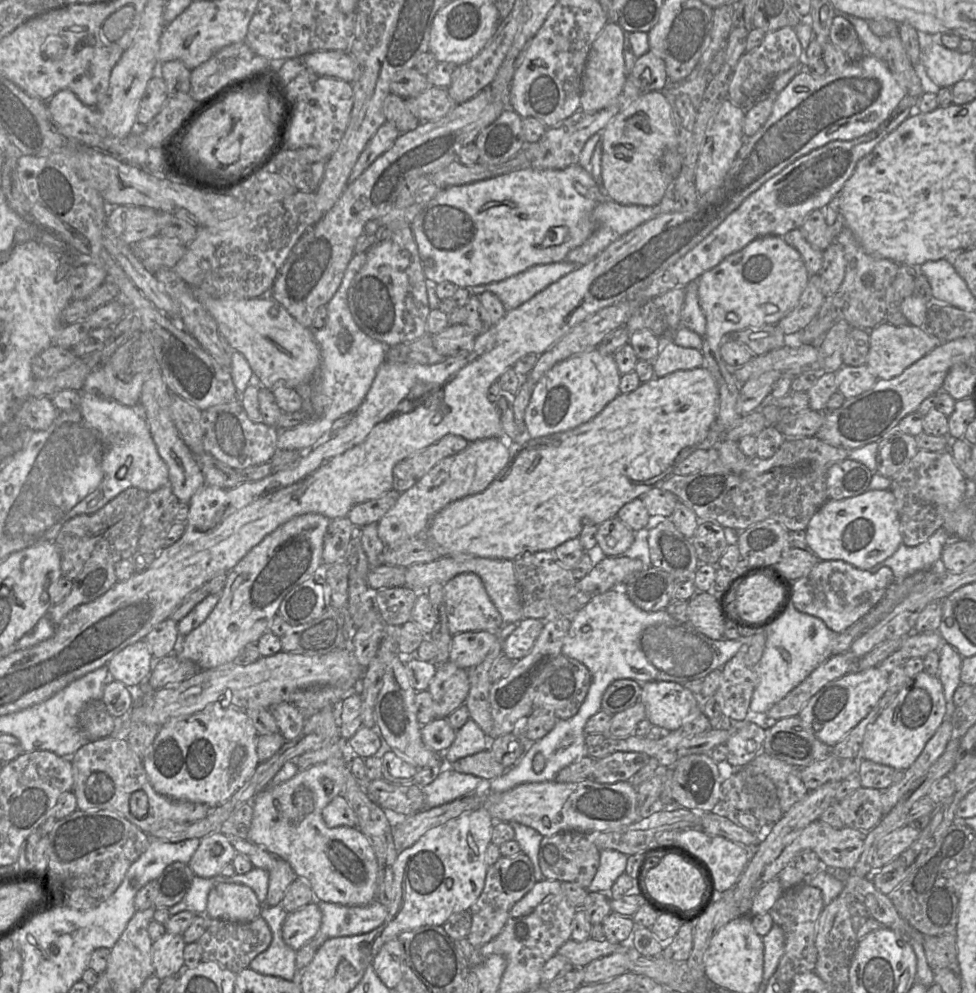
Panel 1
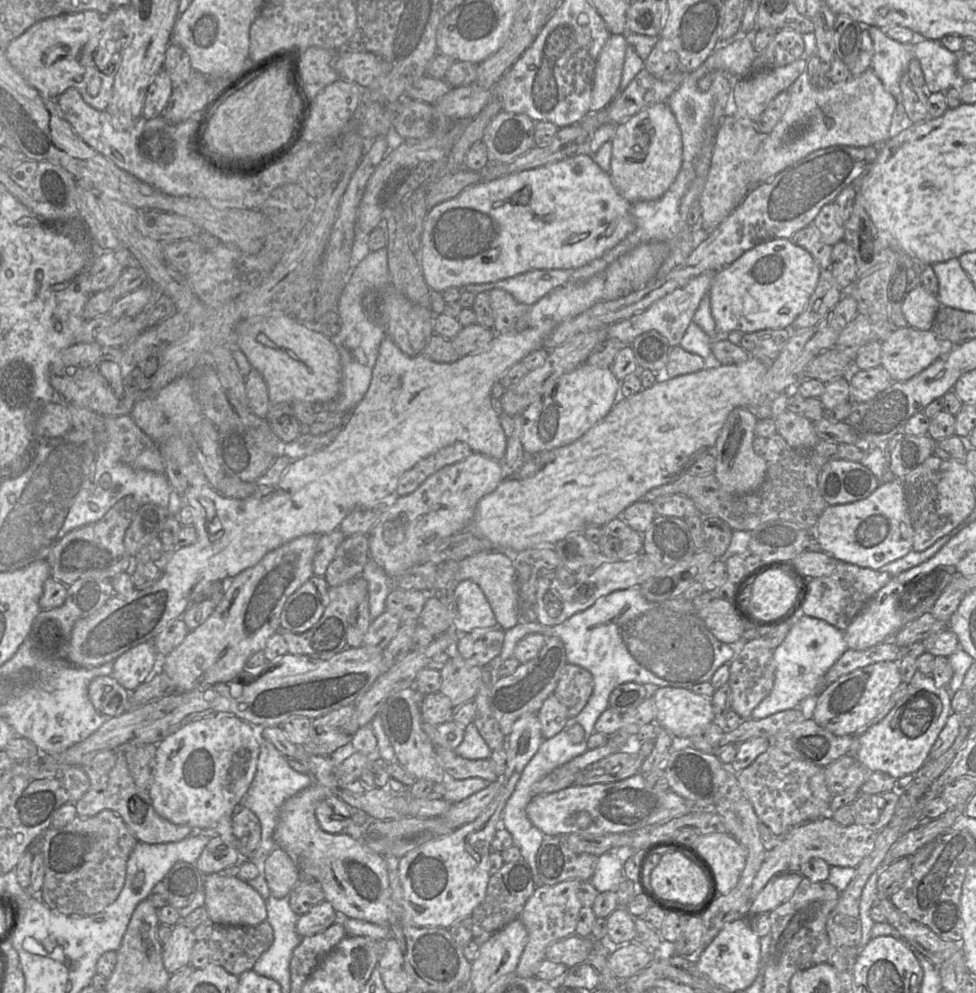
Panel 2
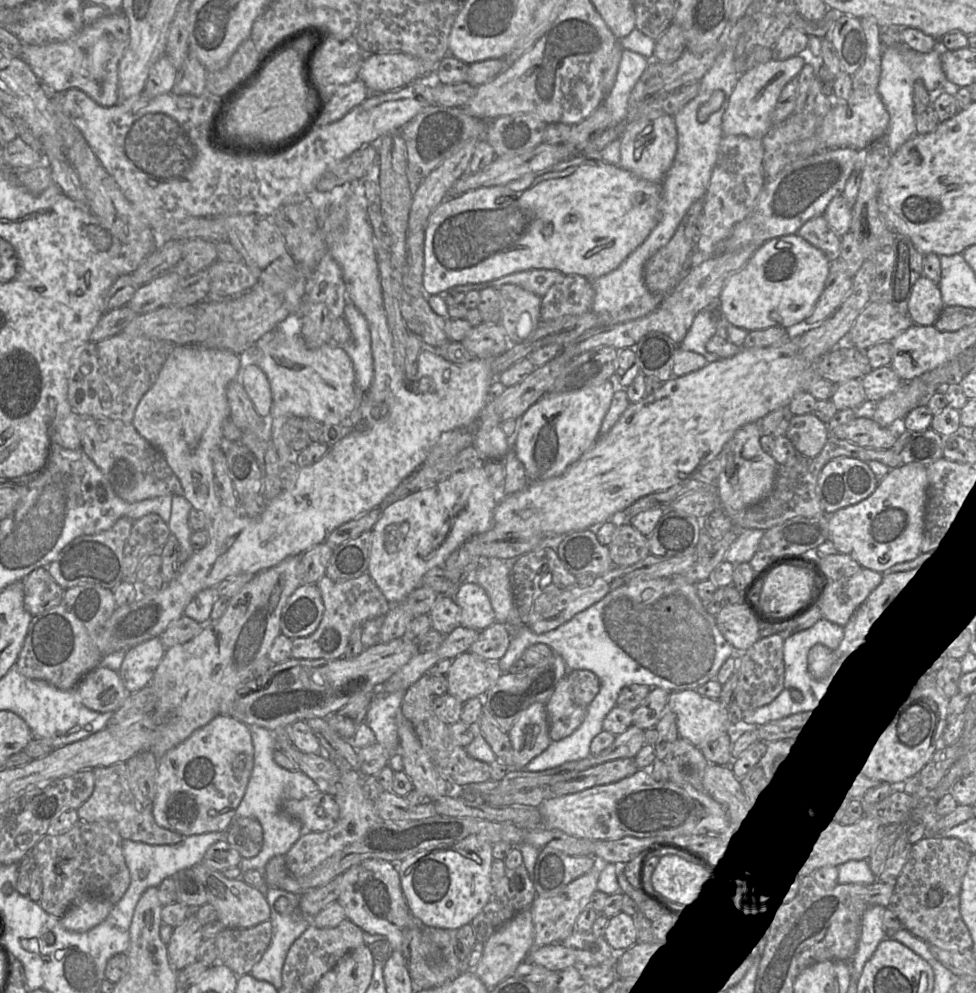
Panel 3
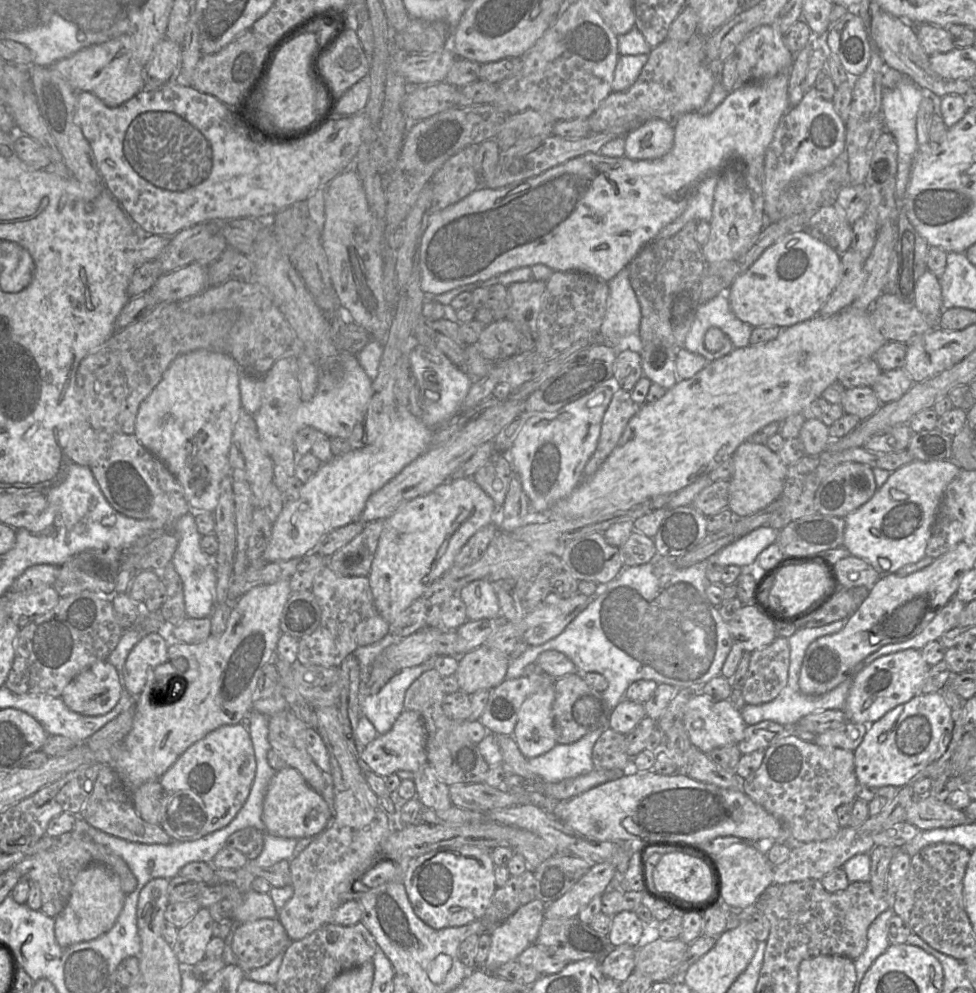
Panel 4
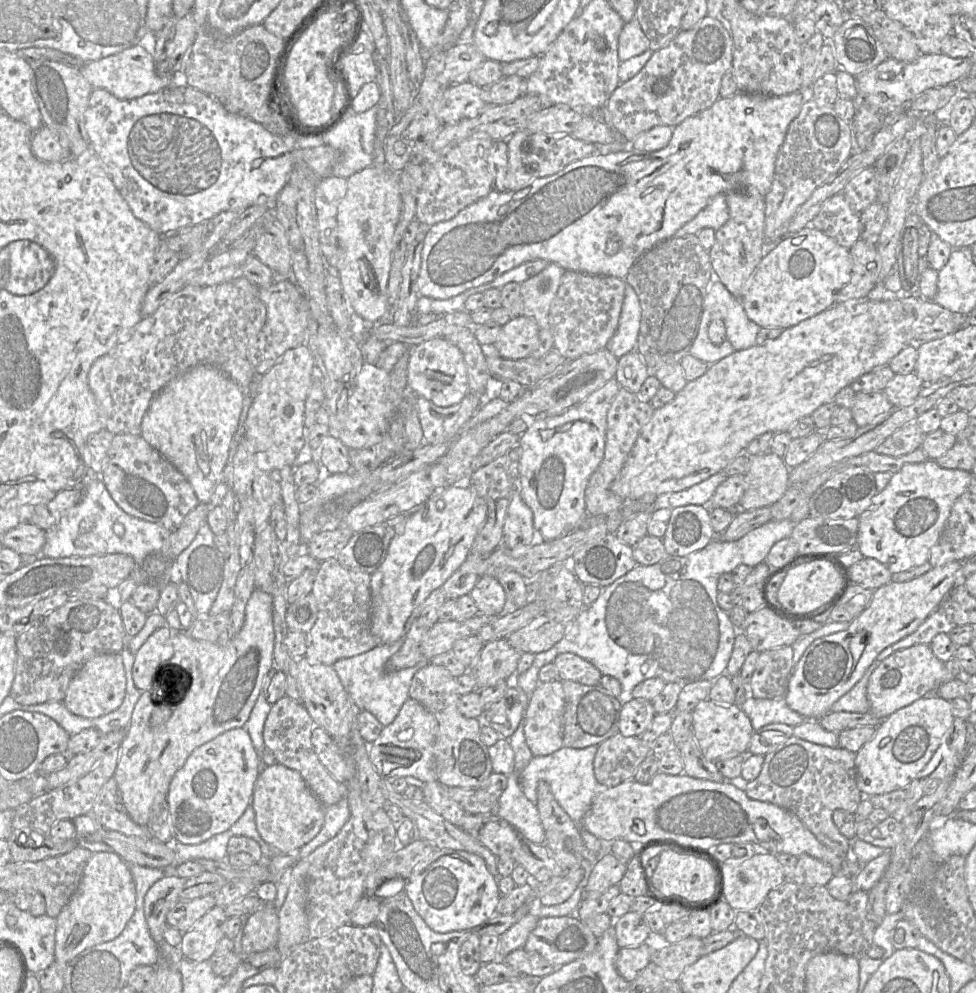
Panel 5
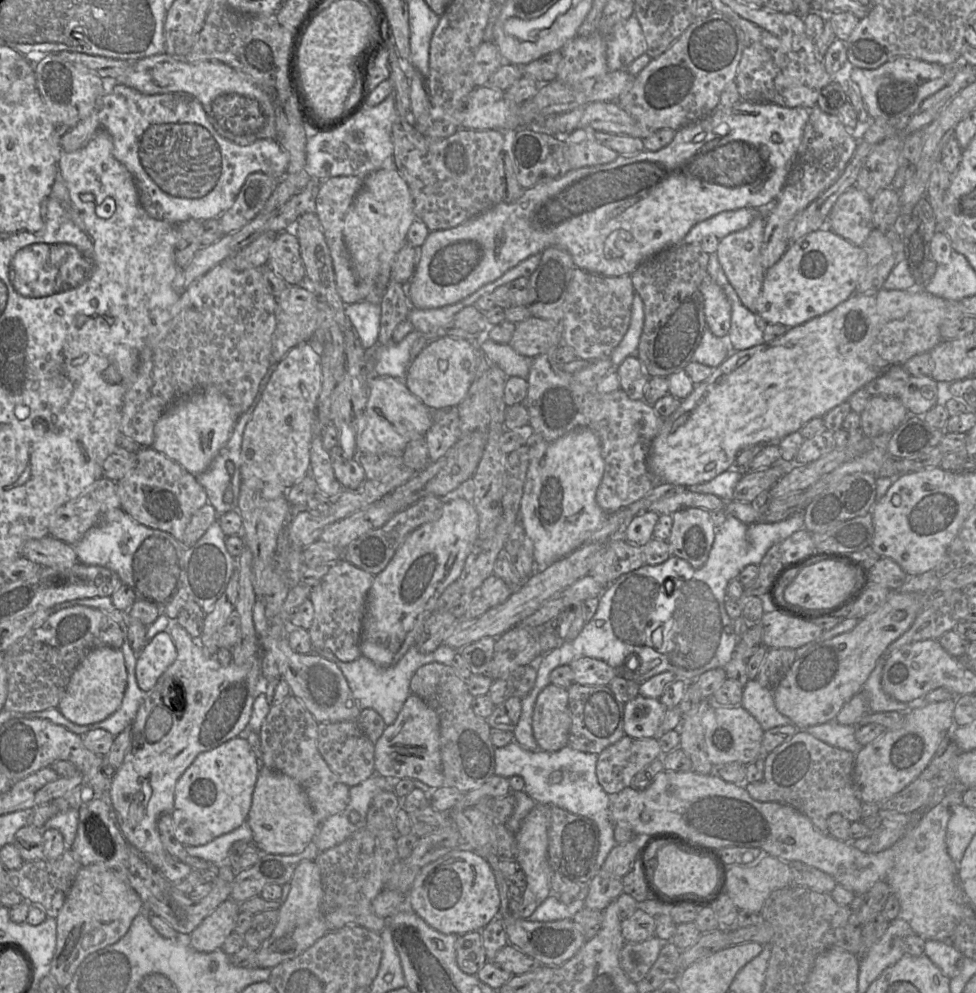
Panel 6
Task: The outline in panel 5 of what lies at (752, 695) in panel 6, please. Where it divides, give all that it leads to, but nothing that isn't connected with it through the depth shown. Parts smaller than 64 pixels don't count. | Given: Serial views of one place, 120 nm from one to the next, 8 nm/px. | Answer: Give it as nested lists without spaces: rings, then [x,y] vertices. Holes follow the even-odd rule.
[[[749,695],[741,705],[741,709],[749,717],[754,731],[773,723],[795,727],[807,720],[806,717],[789,708],[785,696],[762,699]]]

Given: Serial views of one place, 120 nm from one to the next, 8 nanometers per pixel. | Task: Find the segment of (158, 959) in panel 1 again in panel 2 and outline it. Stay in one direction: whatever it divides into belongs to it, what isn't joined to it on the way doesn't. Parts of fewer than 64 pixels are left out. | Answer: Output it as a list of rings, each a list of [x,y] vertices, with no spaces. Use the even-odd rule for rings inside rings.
[[[183,922],[172,927],[169,939],[162,944],[163,964],[169,974],[190,965],[190,956],[196,941],[193,930]]]

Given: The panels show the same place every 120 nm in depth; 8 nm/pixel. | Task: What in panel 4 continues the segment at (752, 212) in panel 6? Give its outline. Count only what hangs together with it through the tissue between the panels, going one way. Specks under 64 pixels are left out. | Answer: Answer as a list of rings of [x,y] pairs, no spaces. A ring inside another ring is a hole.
[[[721,172],[710,174],[699,184],[685,211],[672,223],[665,226],[653,240],[671,238],[677,234],[689,221],[710,222],[714,192]]]

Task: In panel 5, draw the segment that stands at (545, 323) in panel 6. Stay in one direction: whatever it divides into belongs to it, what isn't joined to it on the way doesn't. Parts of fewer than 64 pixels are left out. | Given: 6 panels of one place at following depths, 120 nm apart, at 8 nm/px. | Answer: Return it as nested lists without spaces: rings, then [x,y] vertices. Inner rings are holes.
[[[527,316],[512,318],[502,326],[494,343],[499,356],[504,359],[519,360],[530,356],[539,344],[539,327]]]

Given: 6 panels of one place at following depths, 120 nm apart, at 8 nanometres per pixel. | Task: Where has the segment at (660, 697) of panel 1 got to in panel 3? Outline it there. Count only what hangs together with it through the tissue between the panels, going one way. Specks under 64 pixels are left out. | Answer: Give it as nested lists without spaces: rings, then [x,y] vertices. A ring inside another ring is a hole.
[[[696,690],[670,692],[667,710],[676,714],[679,737],[696,747],[714,740],[732,726],[727,707]]]

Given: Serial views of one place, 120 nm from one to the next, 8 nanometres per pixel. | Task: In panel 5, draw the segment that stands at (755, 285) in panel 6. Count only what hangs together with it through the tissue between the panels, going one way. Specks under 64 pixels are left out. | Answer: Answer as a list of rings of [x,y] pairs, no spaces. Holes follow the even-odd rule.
[[[745,188],[725,194],[729,209],[728,221],[715,231],[715,243],[708,251],[712,269],[721,283],[738,299],[746,293],[747,281],[753,275],[767,251],[764,236],[765,201],[755,188]]]

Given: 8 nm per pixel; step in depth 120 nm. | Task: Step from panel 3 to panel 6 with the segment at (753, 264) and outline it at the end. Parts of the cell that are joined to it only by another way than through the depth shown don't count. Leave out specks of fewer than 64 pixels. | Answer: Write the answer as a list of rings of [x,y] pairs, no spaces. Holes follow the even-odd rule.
[[[816,230],[790,244],[781,259],[765,271],[762,291],[757,304],[758,314],[767,324],[781,324],[787,328],[801,325],[821,316],[856,293],[867,266],[867,254],[831,230]]]

